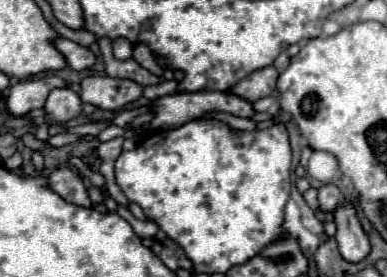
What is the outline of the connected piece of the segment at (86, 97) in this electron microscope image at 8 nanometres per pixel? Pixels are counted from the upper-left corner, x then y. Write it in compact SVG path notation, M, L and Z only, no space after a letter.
M86 77L80 83L82 103L90 103L100 109L122 109L130 103L136 103L142 97L142 85L128 79L112 77Z

